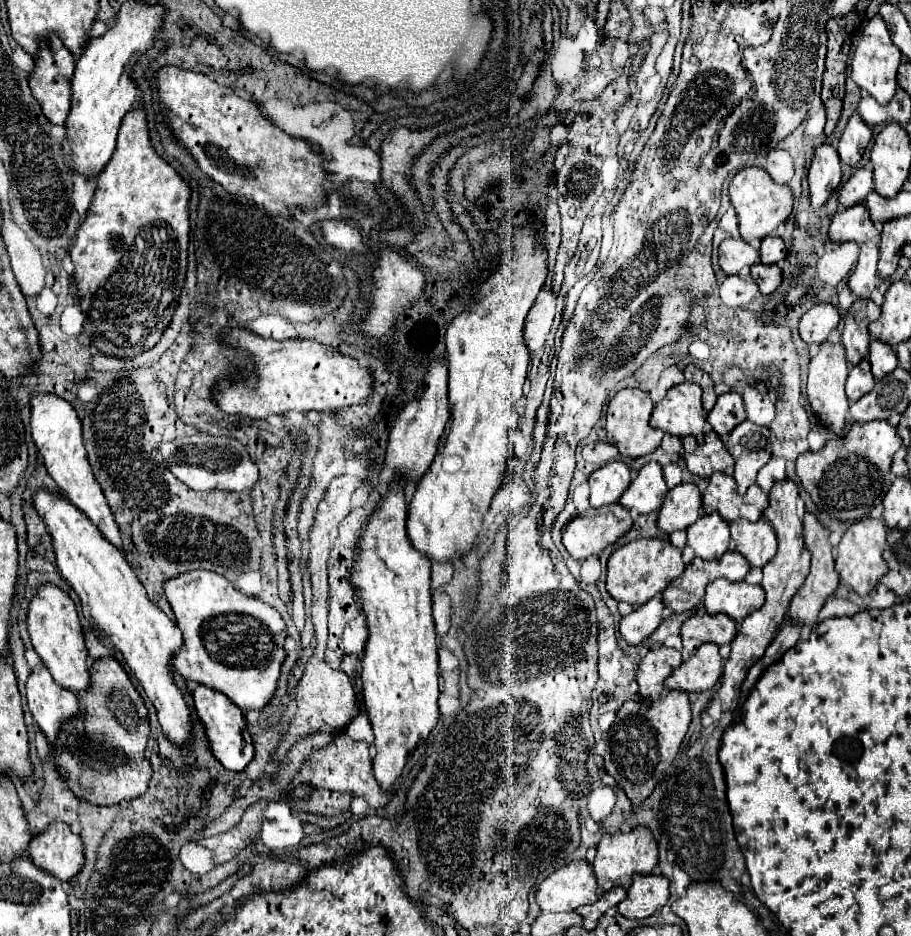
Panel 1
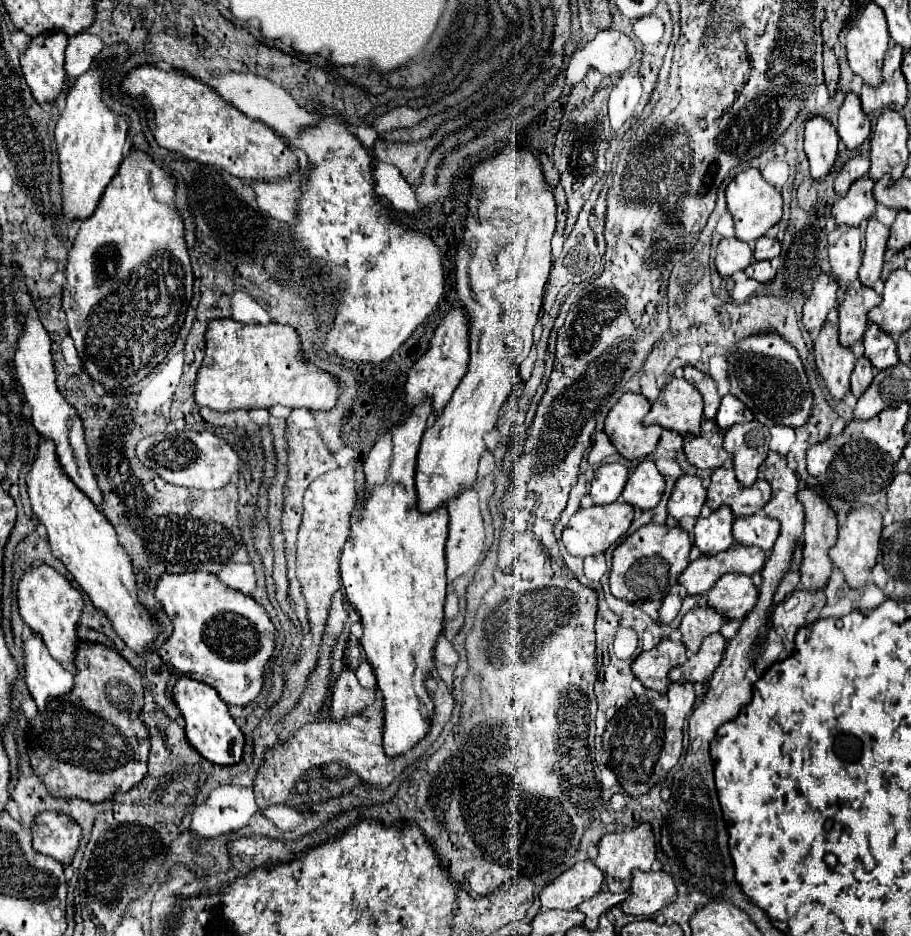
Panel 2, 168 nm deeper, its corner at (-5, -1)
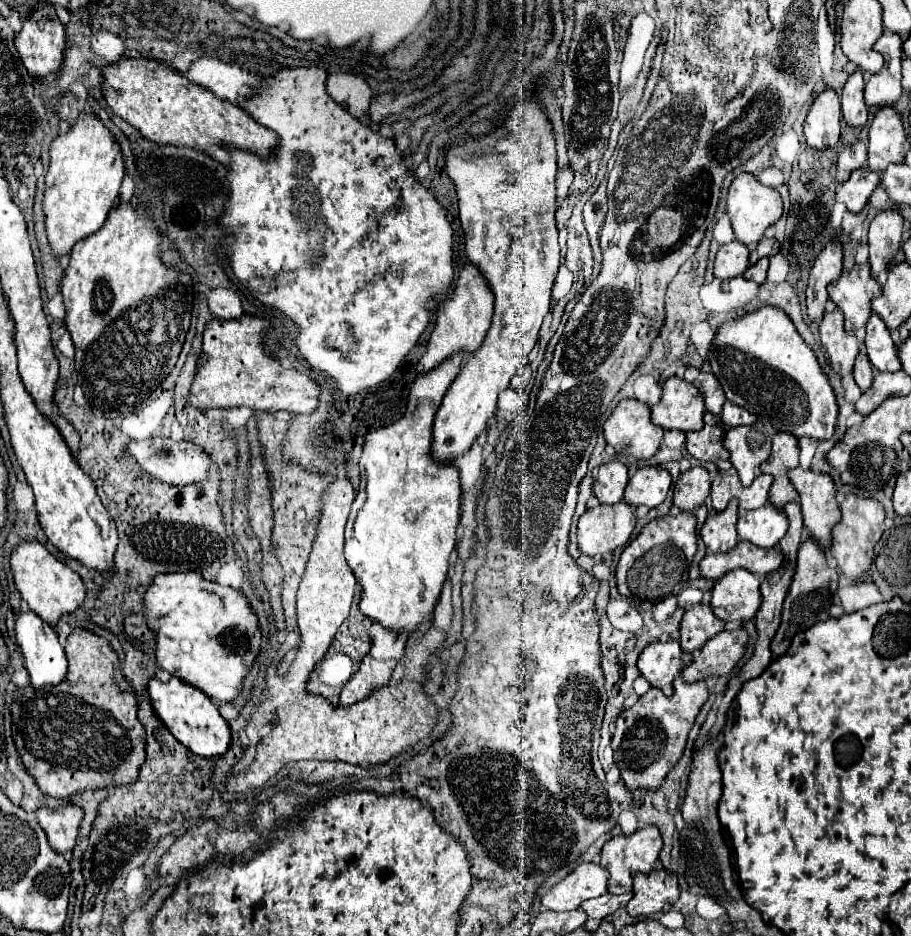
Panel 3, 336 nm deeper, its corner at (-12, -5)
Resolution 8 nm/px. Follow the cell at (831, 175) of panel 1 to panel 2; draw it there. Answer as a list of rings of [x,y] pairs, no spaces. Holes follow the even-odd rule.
[[[816,114],[806,120],[804,152],[810,160],[810,172],[816,180],[830,174],[838,154],[838,132],[826,116]]]

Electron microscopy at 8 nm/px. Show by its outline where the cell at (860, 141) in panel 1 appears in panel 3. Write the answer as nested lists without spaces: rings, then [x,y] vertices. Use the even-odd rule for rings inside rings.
[[[861,70],[849,76],[843,94],[841,94],[841,108],[843,108],[843,118],[849,126],[853,128],[863,128],[867,124],[867,106],[863,102],[863,76]]]

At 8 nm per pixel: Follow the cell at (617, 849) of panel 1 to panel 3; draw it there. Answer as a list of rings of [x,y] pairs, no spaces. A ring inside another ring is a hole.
[[[645,826],[643,830],[637,830],[629,836],[619,834],[619,836],[611,838],[609,842],[605,842],[605,846],[601,850],[601,868],[605,868],[609,872],[609,892],[611,894],[631,892],[635,874],[653,870],[653,864],[659,858],[661,846],[663,846],[661,844],[661,834],[659,834],[657,826]]]

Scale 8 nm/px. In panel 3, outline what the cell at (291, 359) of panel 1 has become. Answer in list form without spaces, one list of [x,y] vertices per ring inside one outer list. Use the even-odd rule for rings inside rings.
[[[243,314],[239,320],[211,320],[203,332],[203,352],[199,356],[189,404],[201,410],[247,406],[255,412],[315,412],[321,396],[319,384],[293,368],[281,368],[281,362],[265,350],[265,334],[269,328],[269,320],[249,314]]]

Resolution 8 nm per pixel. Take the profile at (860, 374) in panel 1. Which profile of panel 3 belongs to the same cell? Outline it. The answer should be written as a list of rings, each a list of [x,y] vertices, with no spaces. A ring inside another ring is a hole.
[[[861,350],[859,356],[857,356],[857,360],[855,360],[853,376],[855,376],[855,382],[861,388],[861,392],[867,392],[869,386],[871,386],[871,382],[873,382],[873,368],[871,368],[871,362],[869,362],[865,350]]]

